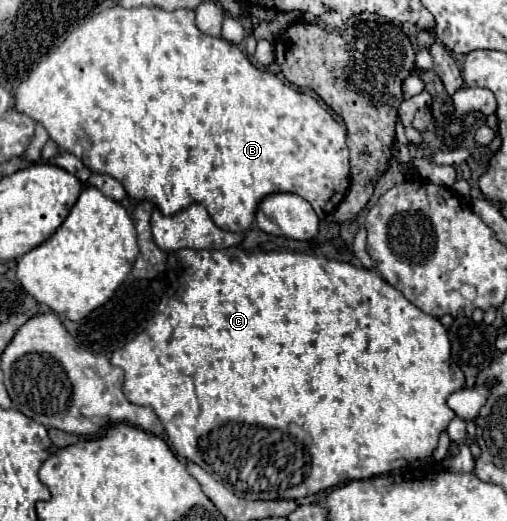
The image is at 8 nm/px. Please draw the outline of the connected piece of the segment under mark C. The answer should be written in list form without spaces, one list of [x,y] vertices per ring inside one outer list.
[[[230,247],[222,251],[180,249],[176,257],[184,269],[182,291],[162,301],[154,317],[148,321],[148,327],[122,349],[114,351],[110,363],[124,369],[124,395],[128,397],[128,401],[144,407],[150,405],[154,409],[156,417],[164,425],[166,441],[178,457],[200,465],[234,493],[244,493],[248,501],[256,501],[300,499],[354,479],[386,475],[390,471],[402,469],[416,459],[432,455],[438,445],[440,431],[446,429],[454,417],[454,411],[450,411],[446,405],[446,397],[464,387],[462,371],[450,367],[450,341],[446,337],[446,327],[438,319],[422,313],[398,289],[382,281],[374,271],[326,257],[316,257],[315,253],[310,255],[307,252],[288,250],[244,253],[240,247]]]

